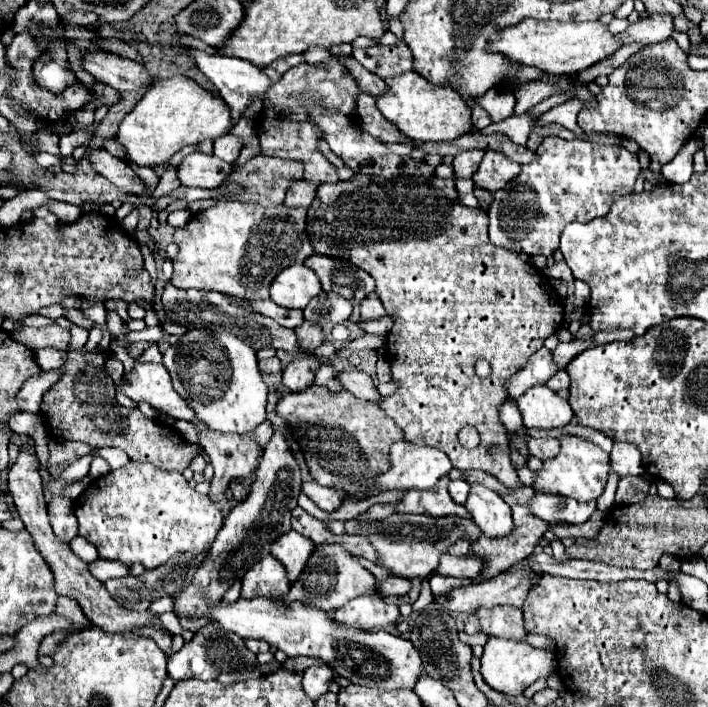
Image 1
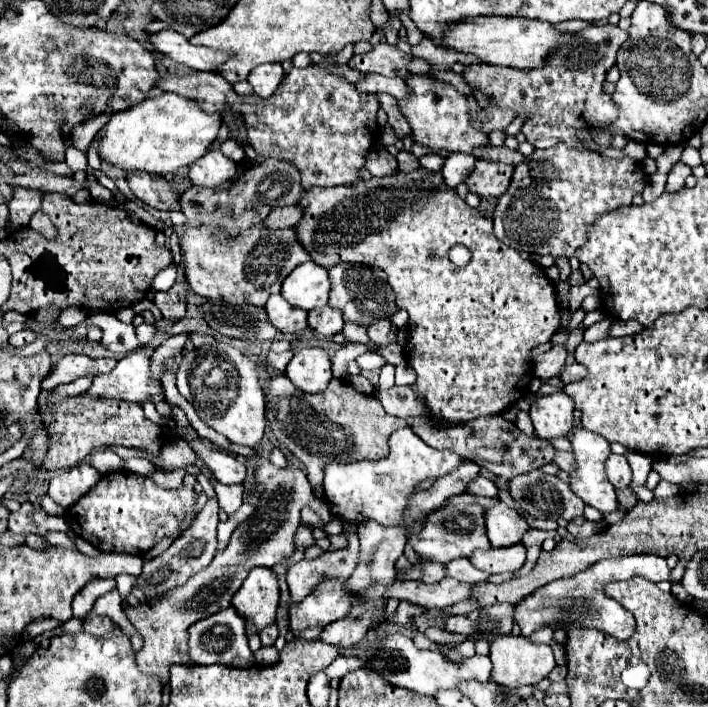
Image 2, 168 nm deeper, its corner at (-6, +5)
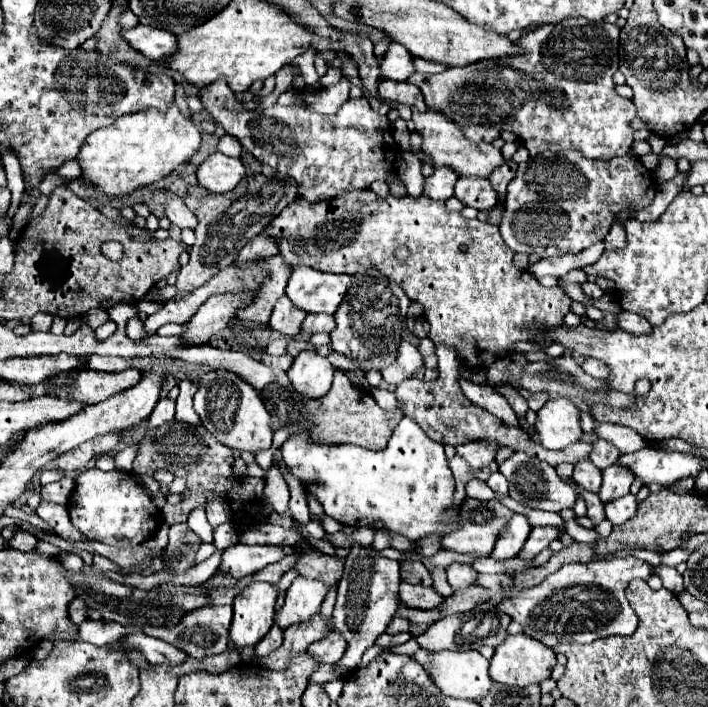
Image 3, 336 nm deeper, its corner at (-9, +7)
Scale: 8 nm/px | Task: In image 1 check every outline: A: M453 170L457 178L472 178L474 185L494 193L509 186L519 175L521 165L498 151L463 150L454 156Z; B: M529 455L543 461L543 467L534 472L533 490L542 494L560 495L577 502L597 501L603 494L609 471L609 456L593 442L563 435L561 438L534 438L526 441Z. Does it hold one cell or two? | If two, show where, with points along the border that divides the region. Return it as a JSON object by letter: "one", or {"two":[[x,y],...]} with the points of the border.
{"A":{"two":[[486,151],[480,164],[472,177]]},"B":{"two":[[560,438],[559,450],[556,455],[543,461]]}}

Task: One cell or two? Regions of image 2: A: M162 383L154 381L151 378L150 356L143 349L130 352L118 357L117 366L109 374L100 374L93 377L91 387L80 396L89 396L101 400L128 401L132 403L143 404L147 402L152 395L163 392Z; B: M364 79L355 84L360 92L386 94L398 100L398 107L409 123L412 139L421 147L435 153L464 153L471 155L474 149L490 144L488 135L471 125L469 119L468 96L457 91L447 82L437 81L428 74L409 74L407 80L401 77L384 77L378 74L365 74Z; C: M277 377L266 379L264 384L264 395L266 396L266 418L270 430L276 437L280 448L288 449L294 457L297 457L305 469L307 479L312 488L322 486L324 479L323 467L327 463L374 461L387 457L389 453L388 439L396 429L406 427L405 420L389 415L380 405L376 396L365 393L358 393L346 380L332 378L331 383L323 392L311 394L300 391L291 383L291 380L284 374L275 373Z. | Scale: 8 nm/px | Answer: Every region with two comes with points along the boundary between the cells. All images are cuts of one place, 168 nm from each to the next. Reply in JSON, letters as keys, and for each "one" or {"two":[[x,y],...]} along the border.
{"A":"one","B":{"two":[[406,80],[406,85],[410,92],[398,100]]},"C":"one"}

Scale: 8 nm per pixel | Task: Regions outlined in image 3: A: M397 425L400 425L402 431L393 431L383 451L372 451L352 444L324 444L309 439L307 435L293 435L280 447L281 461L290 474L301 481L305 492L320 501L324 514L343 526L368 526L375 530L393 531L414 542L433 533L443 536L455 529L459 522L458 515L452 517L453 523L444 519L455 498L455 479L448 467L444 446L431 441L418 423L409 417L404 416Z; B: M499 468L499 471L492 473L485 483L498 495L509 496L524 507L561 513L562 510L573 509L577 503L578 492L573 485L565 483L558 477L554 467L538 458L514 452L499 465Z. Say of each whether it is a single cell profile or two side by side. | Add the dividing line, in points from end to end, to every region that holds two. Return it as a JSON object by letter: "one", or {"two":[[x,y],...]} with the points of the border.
{"A":"one","B":{"two":[[498,472],[507,481],[509,495]]}}

